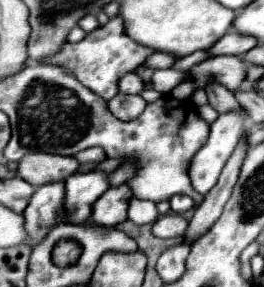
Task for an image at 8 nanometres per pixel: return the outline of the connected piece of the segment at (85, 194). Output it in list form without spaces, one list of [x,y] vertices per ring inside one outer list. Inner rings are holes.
[[[104,171],[74,173],[66,181],[68,213],[72,213],[72,217],[76,217],[76,221],[86,221],[92,213],[92,205],[106,189],[110,189],[108,173],[104,173]]]

